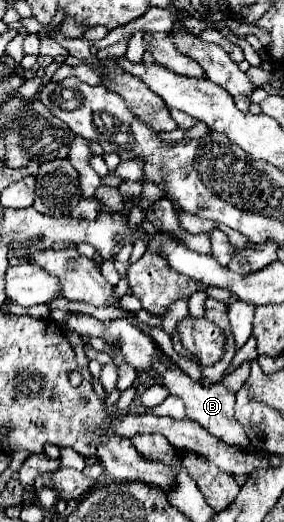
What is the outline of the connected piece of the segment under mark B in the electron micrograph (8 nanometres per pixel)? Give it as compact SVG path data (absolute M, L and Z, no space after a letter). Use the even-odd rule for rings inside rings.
M158 350L158 358L154 358L154 370L158 374L162 374L164 386L170 390L172 396L182 398L182 402L186 404L186 416L190 420L196 420L202 428L206 428L210 434L214 434L218 440L226 442L228 446L238 446L242 450L248 448L248 436L242 430L242 424L234 418L234 394L232 390L228 390L222 382L204 386L200 380L192 380L184 370L180 370L174 362L170 360L162 360L164 352Z

